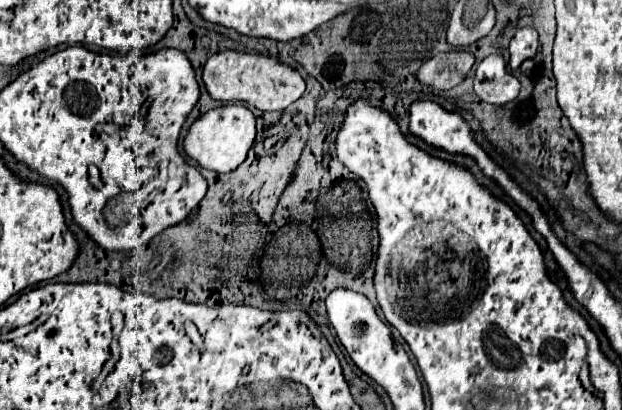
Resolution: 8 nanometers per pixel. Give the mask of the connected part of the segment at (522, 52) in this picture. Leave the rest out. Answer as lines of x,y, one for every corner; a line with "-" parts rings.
525,27
525,31
519,29
509,43
509,67
515,71
525,59
533,59
537,47
539,47
537,31
529,27

